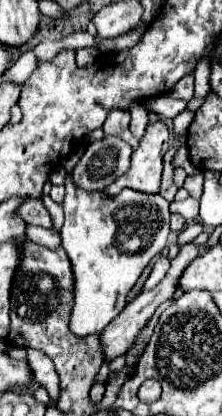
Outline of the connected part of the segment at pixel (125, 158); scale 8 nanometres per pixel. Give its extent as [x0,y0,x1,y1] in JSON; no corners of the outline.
[72,136,132,192]

